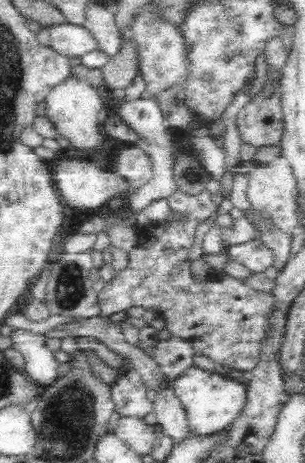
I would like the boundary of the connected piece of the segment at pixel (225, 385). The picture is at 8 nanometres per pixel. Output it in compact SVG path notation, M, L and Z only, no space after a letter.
M189 367L183 375L173 380L173 389L186 411L189 435L210 437L225 432L239 417L245 402L248 388L238 381L210 371Z

